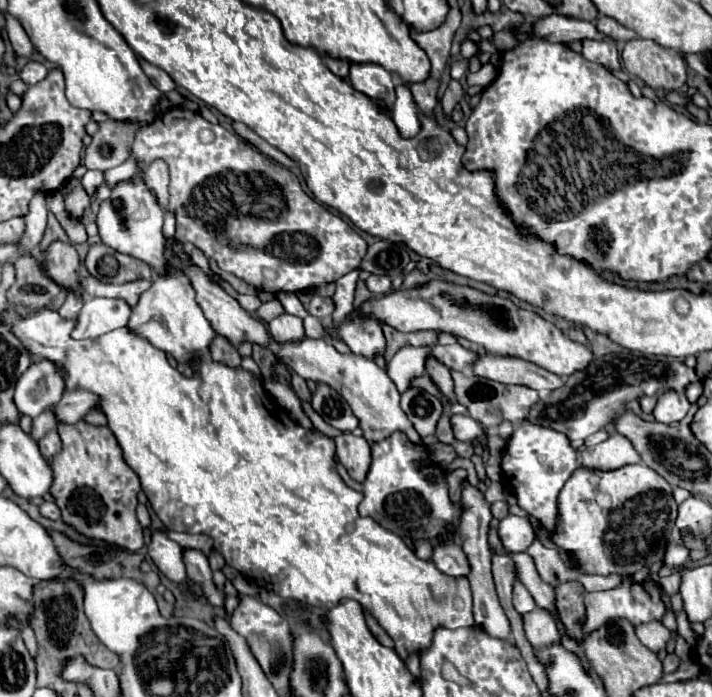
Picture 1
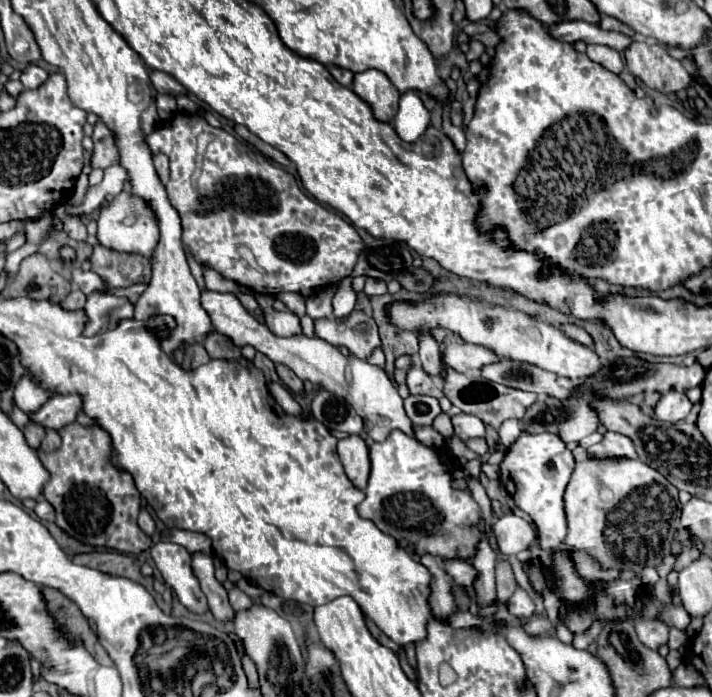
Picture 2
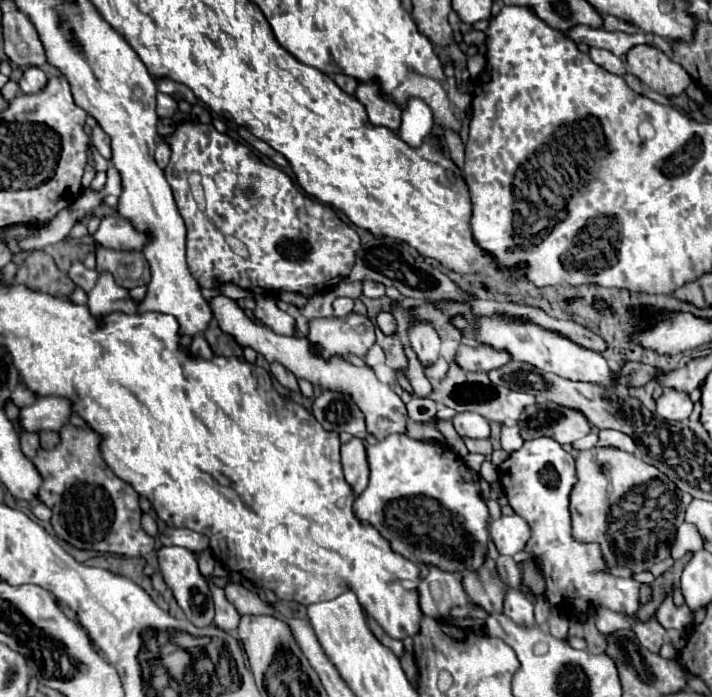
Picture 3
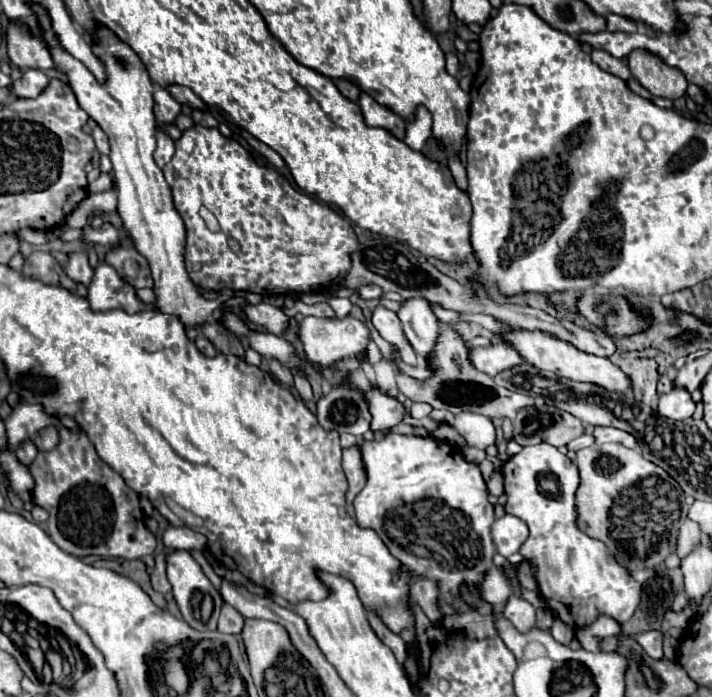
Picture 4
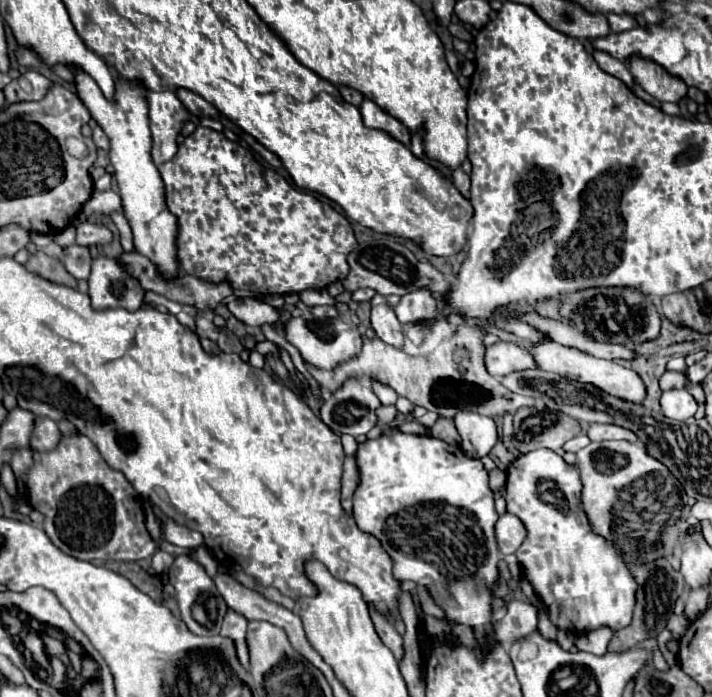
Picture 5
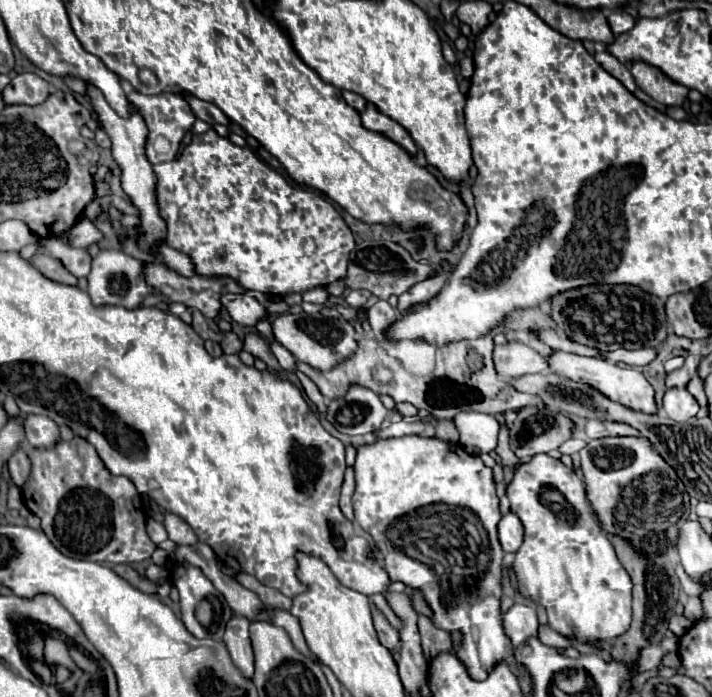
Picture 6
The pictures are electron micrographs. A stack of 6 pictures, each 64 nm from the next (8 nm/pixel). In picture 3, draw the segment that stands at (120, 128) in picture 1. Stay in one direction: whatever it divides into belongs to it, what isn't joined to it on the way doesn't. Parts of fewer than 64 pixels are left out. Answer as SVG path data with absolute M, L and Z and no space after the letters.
M94 126L92 142L94 142L96 150L98 150L106 160L110 160L110 156L112 156L112 150L110 150L110 136L108 136L100 126Z

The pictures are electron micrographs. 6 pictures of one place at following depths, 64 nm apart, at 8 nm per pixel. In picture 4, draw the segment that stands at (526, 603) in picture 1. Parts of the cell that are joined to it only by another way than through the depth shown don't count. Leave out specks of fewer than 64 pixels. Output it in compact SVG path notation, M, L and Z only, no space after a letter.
M512 594L506 602L504 608L504 616L520 630L520 632L528 632L536 626L536 610L530 602L526 602L524 598L520 598L518 594Z

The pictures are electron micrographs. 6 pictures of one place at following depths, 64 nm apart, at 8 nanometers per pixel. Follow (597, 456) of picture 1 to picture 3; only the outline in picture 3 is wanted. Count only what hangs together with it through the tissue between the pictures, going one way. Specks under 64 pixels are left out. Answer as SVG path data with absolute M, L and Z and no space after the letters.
M600 430L598 446L610 446L610 448L618 448L624 452L634 452L634 448L636 448L634 440L618 430Z

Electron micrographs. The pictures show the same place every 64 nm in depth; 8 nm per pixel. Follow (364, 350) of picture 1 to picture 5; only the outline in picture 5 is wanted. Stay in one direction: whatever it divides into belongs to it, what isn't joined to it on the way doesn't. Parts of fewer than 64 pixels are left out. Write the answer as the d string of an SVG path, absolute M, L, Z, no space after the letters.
M314 316L290 318L286 324L286 338L300 350L304 362L314 364L324 370L330 370L330 368L338 366L340 362L354 358L362 348L360 328L342 318L326 318L326 320L322 320L322 324L320 324L320 318L314 318Z

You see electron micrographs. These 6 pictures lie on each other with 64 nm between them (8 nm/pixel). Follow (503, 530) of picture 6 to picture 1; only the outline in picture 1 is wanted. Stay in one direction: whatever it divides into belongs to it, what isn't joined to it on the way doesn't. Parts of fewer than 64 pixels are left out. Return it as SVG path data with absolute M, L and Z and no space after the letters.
M512 514L506 516L504 520L500 520L498 534L500 534L502 546L510 552L528 550L528 546L536 538L536 532L534 532L534 526L530 524L530 520L520 518L520 516L512 516Z

